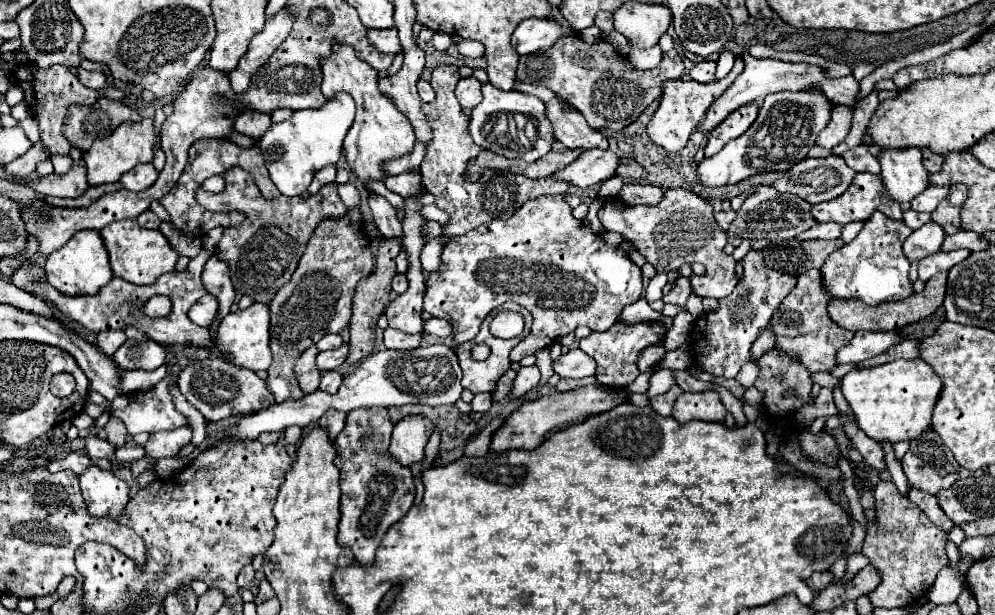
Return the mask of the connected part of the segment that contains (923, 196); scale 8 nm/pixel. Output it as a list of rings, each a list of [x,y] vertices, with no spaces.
[[[928,185],[920,195],[916,195],[910,203],[914,211],[924,211],[924,213],[932,213],[938,203],[948,195],[948,187],[936,187],[936,185]]]

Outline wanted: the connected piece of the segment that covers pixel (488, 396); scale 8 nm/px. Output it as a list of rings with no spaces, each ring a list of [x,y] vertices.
[[[480,393],[480,395],[476,395],[474,401],[472,401],[472,409],[474,409],[474,411],[486,413],[490,407],[492,407],[492,393]]]

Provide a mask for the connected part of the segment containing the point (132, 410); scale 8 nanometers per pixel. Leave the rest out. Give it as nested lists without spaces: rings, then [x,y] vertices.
[[[174,363],[174,365],[168,365],[168,371],[166,371],[166,377],[164,381],[160,381],[156,387],[148,389],[148,391],[140,391],[140,393],[128,393],[126,397],[116,397],[112,401],[112,409],[110,413],[114,417],[118,417],[130,435],[136,435],[136,433],[156,433],[156,431],[174,431],[178,427],[184,427],[184,425],[190,425],[188,419],[176,411],[174,407],[174,399],[170,395],[170,387],[178,381],[178,373],[180,373],[180,365]]]

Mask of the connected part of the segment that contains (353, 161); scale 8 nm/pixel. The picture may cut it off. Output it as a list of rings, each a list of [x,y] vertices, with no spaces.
[[[334,43],[334,51],[320,61],[320,69],[322,69],[322,93],[326,99],[332,99],[336,91],[346,91],[356,101],[356,121],[344,139],[346,161],[350,163],[350,167],[354,169],[362,183],[366,183],[366,179],[386,179],[382,163],[404,157],[414,147],[414,129],[408,117],[396,109],[392,99],[380,93],[378,71],[372,69],[368,63],[360,61],[350,45]]]

